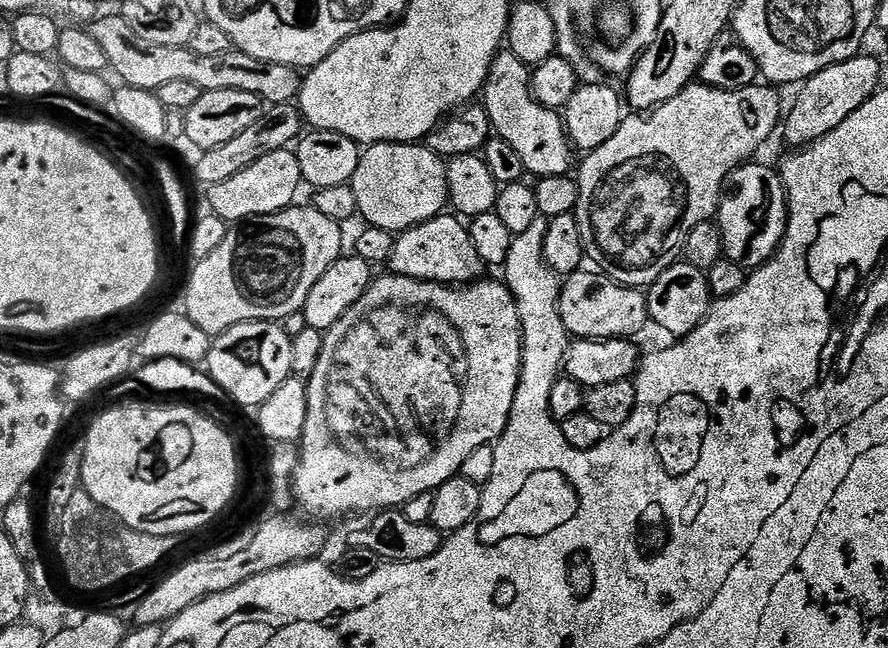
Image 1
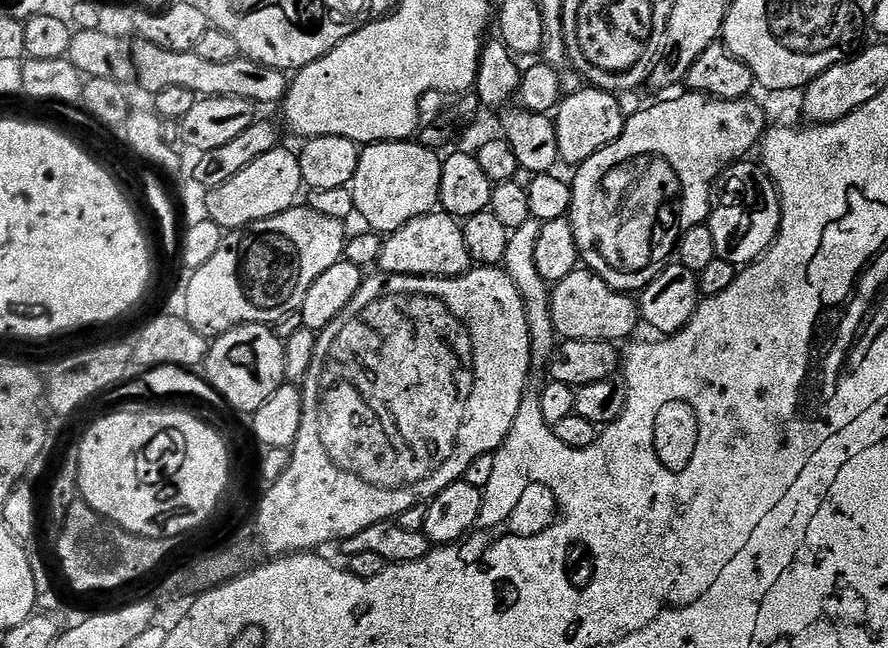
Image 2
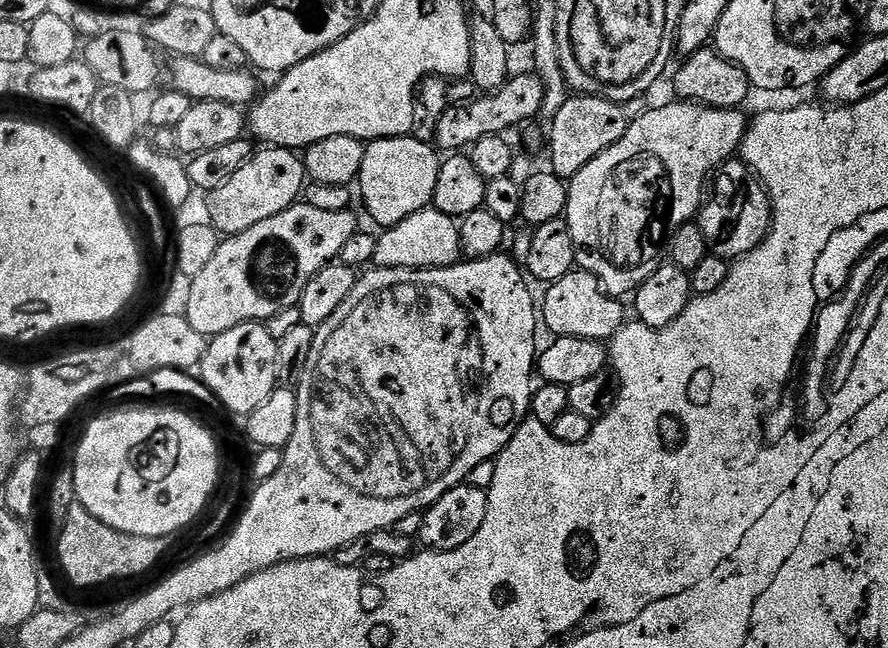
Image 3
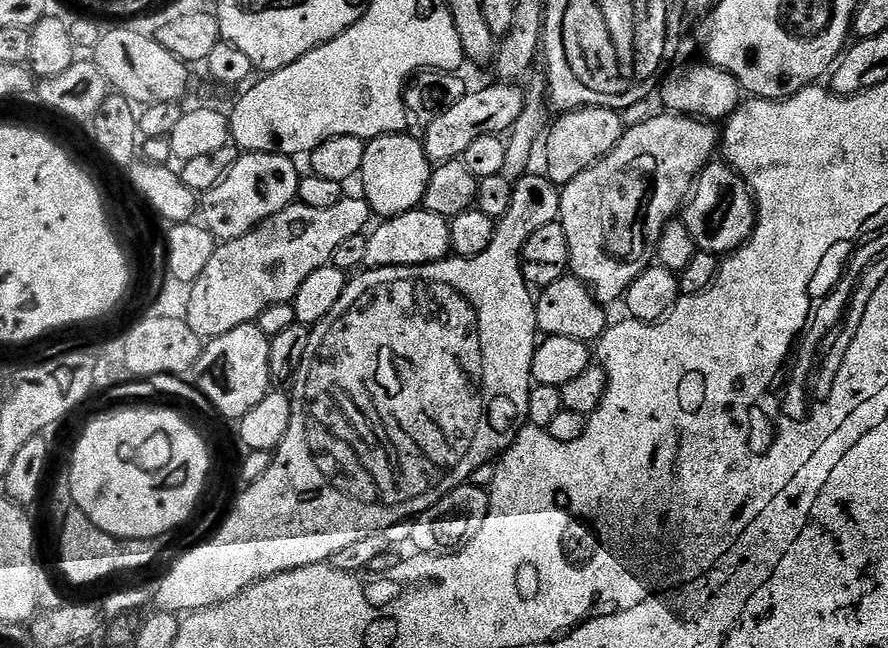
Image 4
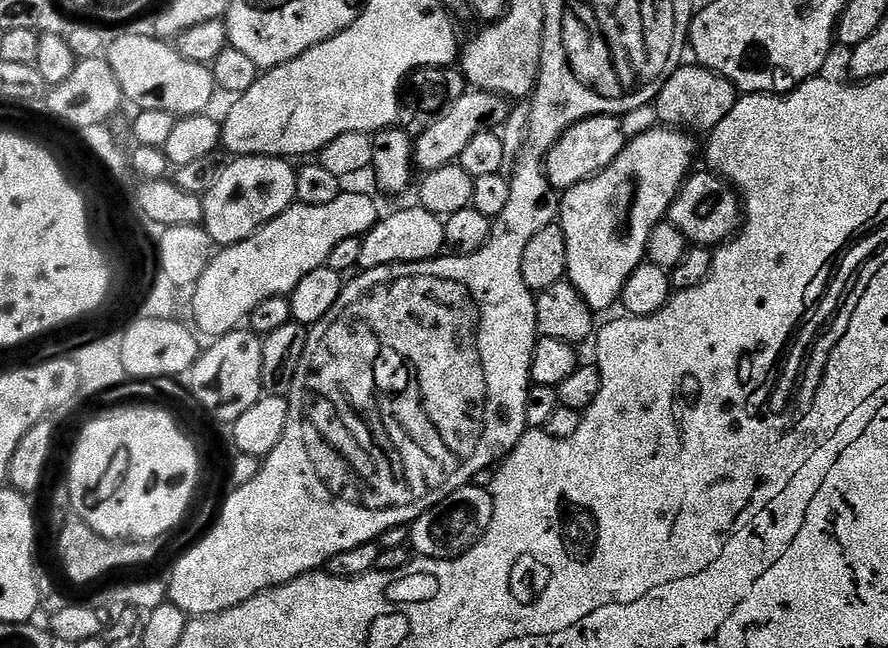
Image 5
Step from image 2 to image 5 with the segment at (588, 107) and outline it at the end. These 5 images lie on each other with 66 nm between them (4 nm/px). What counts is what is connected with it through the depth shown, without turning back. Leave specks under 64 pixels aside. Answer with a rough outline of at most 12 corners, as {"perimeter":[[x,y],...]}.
{"perimeter":[[591,116],[547,149],[544,174],[567,190],[598,175],[626,137],[619,116]]}

